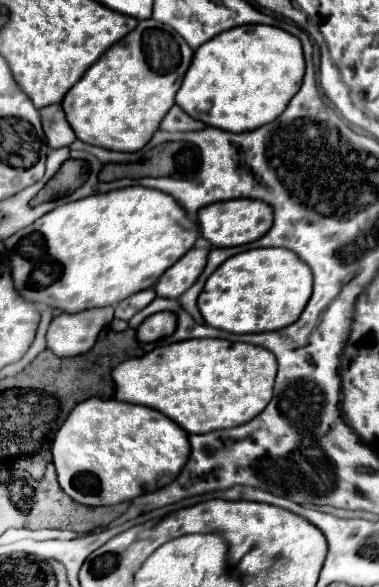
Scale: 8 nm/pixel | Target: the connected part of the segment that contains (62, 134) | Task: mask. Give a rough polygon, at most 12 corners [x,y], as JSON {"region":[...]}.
{"region":[[62,105],[40,111],[50,147],[66,147],[76,139]]}

